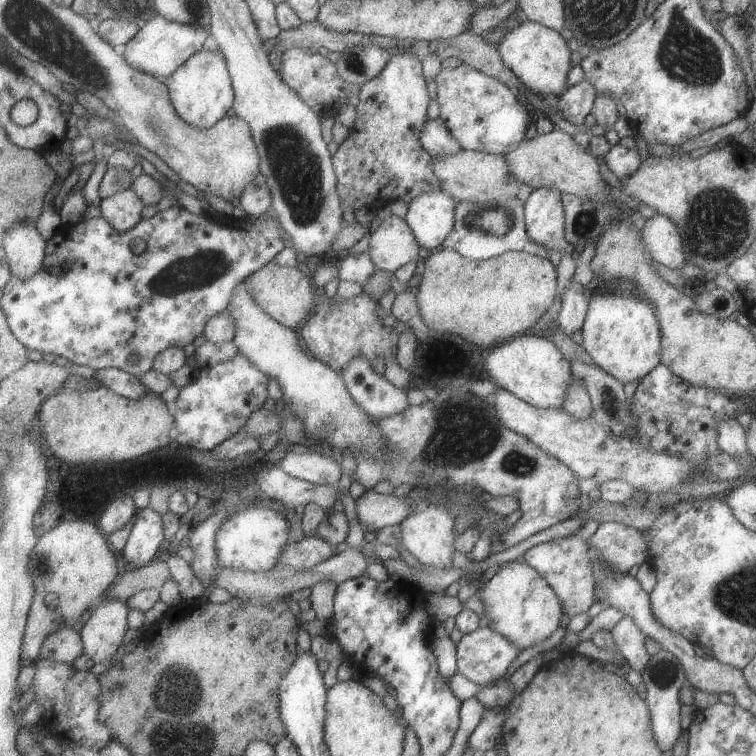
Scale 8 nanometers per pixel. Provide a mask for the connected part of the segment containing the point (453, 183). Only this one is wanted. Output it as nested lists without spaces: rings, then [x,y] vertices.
[[[465,148],[455,155],[434,157],[432,166],[440,176],[444,189],[452,198],[457,198],[459,201],[468,201],[477,205],[503,203],[508,198],[517,197],[520,190],[520,180],[516,178],[516,174],[512,174],[512,166],[508,164],[505,155]]]

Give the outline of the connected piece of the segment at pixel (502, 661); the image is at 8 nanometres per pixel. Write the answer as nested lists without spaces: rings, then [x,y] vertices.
[[[482,626],[476,632],[465,634],[459,644],[459,667],[460,673],[465,674],[478,682],[480,686],[488,686],[492,682],[497,682],[500,676],[508,672],[508,666],[520,656],[520,648],[512,644],[508,638],[492,630],[489,626]]]

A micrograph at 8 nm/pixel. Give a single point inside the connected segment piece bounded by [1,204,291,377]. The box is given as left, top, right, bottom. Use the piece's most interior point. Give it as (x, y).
(113, 308)

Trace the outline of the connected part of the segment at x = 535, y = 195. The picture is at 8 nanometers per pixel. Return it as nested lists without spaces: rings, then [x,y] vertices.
[[[537,188],[525,200],[525,227],[528,238],[548,250],[567,252],[569,255],[574,247],[565,237],[565,210],[562,202],[562,193],[553,188]]]

